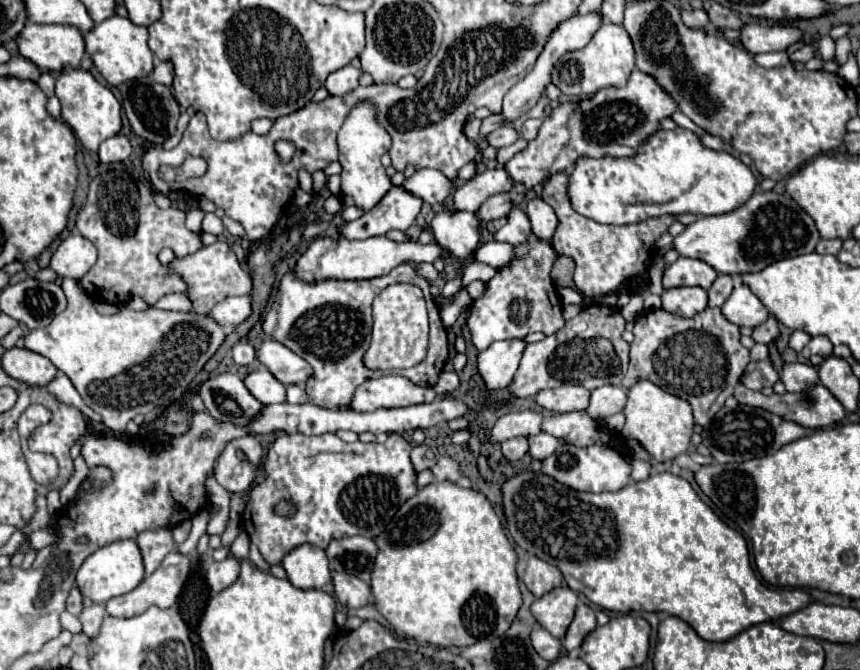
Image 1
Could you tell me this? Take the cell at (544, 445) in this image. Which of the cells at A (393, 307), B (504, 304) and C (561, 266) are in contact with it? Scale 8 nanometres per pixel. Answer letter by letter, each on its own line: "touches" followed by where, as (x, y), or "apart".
A: apart
B: apart
C: apart

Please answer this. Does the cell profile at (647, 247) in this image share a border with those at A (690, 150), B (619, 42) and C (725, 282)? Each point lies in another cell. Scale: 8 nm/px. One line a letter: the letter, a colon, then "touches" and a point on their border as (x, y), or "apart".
A: touches (608, 223)
B: apart
C: apart

